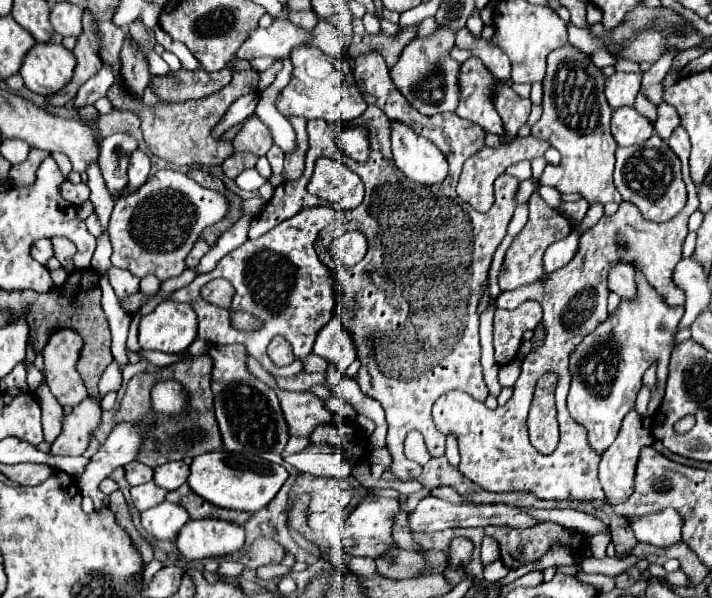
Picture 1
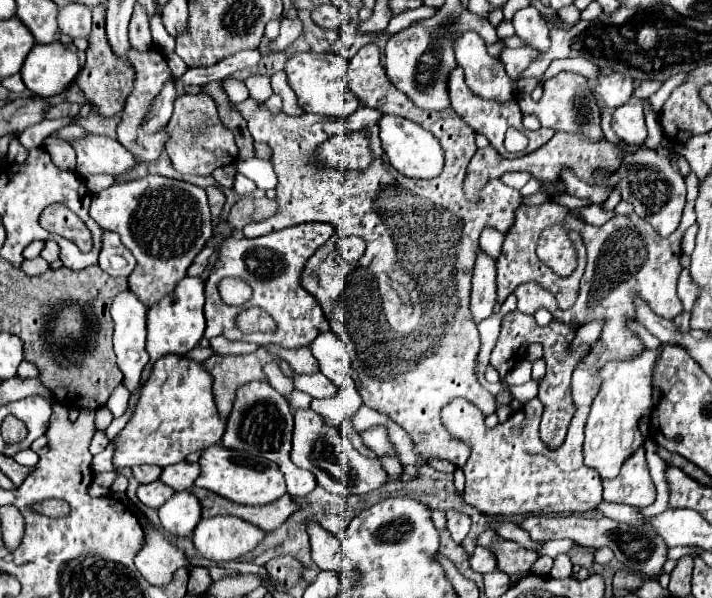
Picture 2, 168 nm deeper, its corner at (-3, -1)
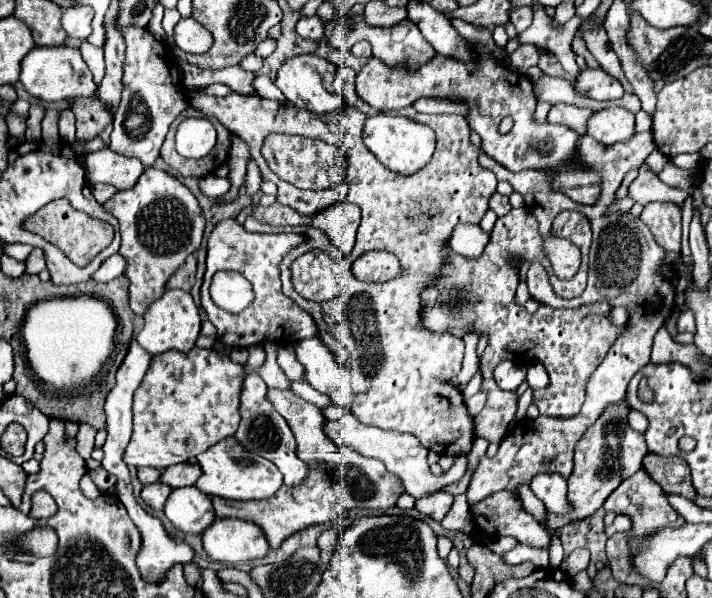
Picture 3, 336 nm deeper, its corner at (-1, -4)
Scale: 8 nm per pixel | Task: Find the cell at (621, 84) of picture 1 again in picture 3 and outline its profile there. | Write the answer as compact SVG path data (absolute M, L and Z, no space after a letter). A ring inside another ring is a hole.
M583 70L575 80L575 88L579 94L589 96L593 100L615 100L623 96L623 86L617 78L609 76L603 70Z

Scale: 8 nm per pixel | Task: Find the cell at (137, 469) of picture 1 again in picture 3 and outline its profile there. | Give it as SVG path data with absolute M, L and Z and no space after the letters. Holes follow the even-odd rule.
M139 468L137 478L139 478L141 484L151 484L151 482L157 482L161 478L161 470L157 470L157 468Z

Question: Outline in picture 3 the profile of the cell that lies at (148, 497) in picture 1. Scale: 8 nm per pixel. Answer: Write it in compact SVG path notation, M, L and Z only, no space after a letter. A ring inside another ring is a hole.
M155 482L155 484L149 484L149 486L143 486L141 490L141 498L147 506L151 506L153 510L163 510L165 506L165 500L167 496L171 494L173 488L169 488L167 484L163 482Z

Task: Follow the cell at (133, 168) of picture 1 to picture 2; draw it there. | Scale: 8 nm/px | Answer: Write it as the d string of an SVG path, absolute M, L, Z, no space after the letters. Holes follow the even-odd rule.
M153 47L147 49L147 51L129 49L127 57L129 57L129 63L131 63L133 71L135 71L135 81L133 81L133 91L127 97L125 109L121 113L121 121L117 125L117 141L127 151L131 151L141 163L149 163L149 161L155 161L161 155L161 151L165 149L165 141L169 139L169 133L167 133L167 127L161 127L157 133L147 133L143 129L143 121L145 121L145 115L149 113L151 101L161 93L165 81L171 77L171 71L169 71L169 65L165 61L165 55L159 53L159 49L153 49Z

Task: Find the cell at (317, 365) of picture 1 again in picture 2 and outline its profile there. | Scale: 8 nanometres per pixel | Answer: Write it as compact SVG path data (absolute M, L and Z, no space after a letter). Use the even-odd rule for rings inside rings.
M269 345L269 351L277 353L277 357L281 357L283 361L287 361L295 373L315 373L317 369L317 361L313 361L311 353L307 347L297 347L297 349L283 349L279 345Z

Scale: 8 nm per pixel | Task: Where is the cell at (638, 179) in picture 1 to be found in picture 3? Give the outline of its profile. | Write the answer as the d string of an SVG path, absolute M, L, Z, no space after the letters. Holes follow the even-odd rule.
M649 202L639 216L667 252L681 252L681 210L675 202Z

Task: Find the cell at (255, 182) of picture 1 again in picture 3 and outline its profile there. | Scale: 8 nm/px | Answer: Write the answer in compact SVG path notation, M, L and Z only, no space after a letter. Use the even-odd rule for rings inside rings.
M205 176L199 180L199 188L205 196L223 196L231 190L231 180L217 178L217 176Z

